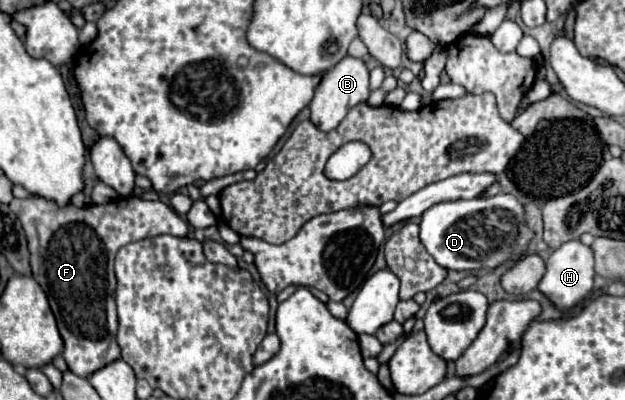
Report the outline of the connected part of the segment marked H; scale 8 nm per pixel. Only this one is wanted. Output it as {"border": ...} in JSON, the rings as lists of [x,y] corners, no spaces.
{"border":[[[579,239],[565,241],[547,259],[547,273],[539,283],[539,291],[545,293],[559,309],[571,309],[577,301],[589,295],[589,291],[593,289],[593,277],[595,277],[595,271],[593,271],[591,247],[583,245]]]}

